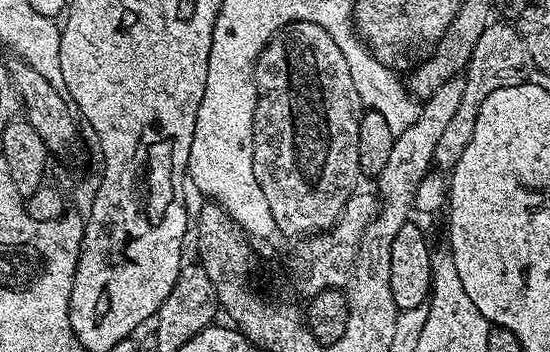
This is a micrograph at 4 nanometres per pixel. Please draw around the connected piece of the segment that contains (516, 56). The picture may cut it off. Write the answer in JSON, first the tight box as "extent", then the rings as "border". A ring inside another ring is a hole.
{"extent":[434,20,532,172],"border":[[[495,20],[481,32],[481,40],[471,53],[471,59],[465,71],[463,83],[465,93],[461,95],[461,104],[457,104],[457,112],[441,140],[437,140],[434,165],[440,171],[449,172],[461,160],[469,140],[473,140],[473,124],[477,124],[477,112],[481,112],[481,104],[485,104],[485,96],[497,92],[497,88],[509,88],[524,81],[528,77],[527,69],[532,69],[531,52],[525,41],[524,35],[514,30],[512,23],[507,20]],[[440,166],[440,167],[439,167]]]}

